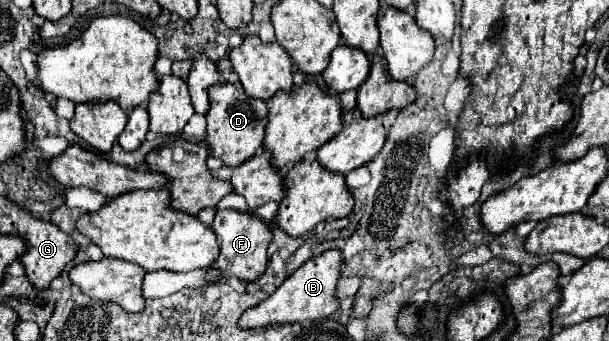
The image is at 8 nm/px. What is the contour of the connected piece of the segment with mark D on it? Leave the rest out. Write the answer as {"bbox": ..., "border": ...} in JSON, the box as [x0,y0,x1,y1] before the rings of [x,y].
{"bbox":[207,83,267,165],"border":[[[217,83],[209,87],[211,109],[207,117],[207,145],[213,157],[219,157],[225,165],[241,165],[251,159],[263,145],[263,135],[267,127],[267,105],[263,99],[253,99],[245,95],[241,83]]]}

